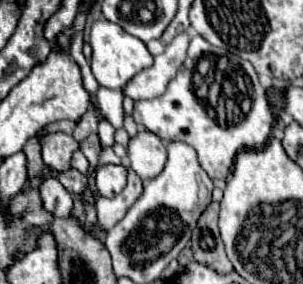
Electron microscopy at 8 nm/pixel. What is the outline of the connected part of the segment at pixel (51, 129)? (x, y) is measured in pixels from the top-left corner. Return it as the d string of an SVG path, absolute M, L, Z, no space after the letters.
M55 121L51 125L45 125L43 127L43 133L55 133L55 131L63 131L67 135L71 135L75 129L75 123L73 121Z

